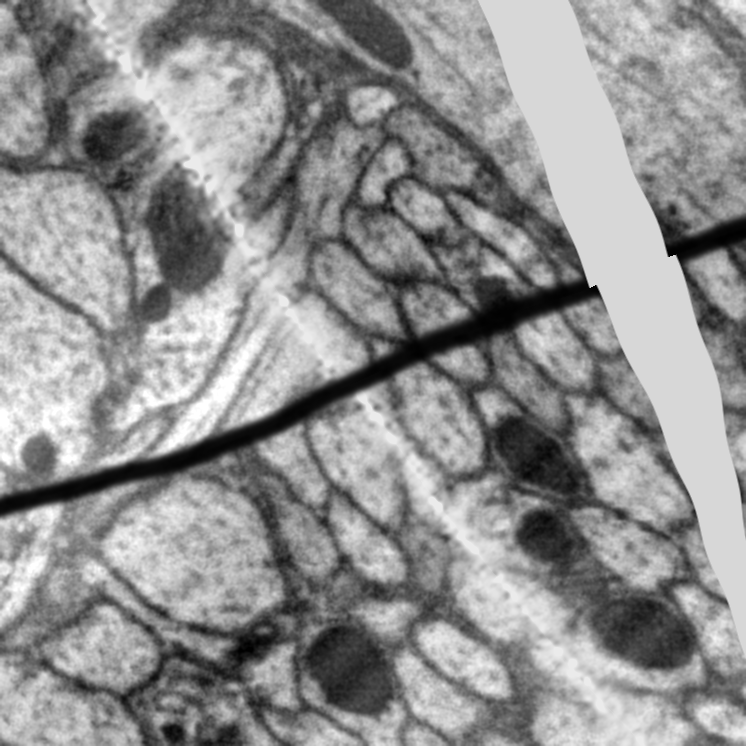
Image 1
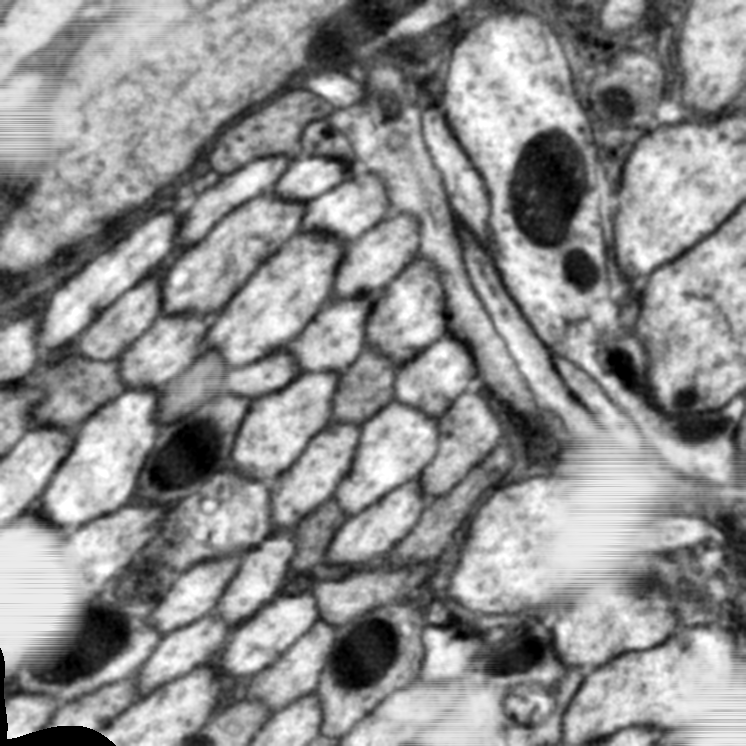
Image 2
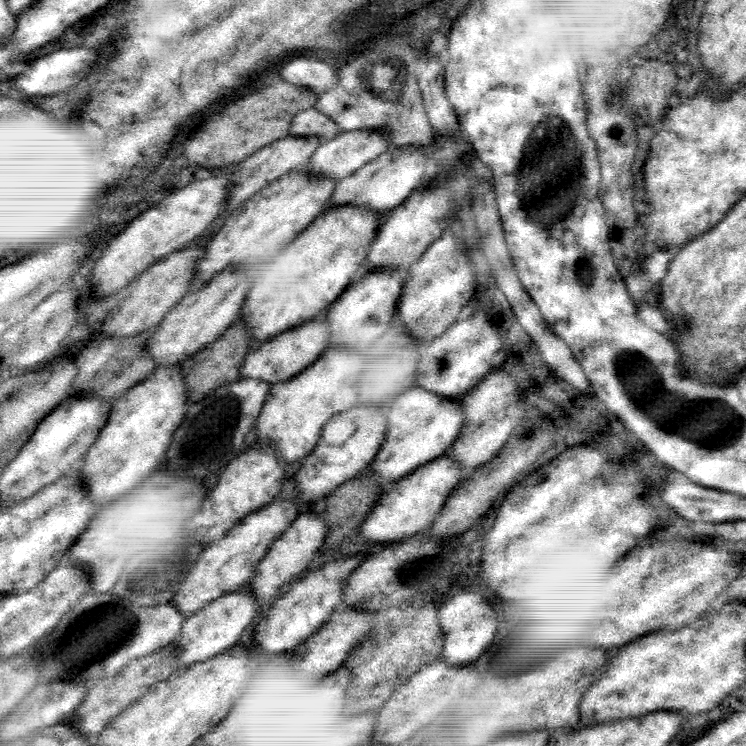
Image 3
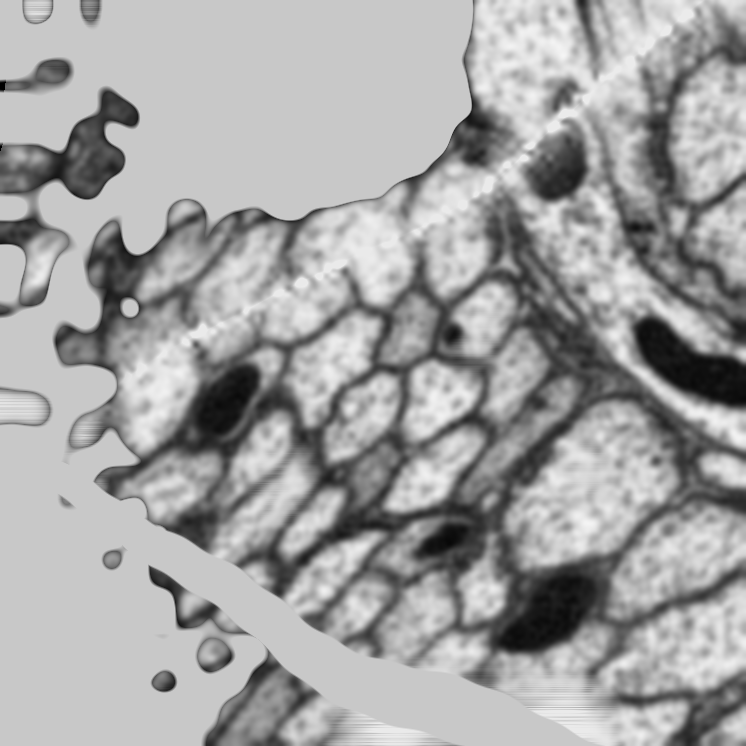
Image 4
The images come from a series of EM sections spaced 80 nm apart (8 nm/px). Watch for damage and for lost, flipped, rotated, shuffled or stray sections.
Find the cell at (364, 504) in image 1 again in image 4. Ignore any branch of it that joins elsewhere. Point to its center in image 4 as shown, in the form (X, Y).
(437, 395)

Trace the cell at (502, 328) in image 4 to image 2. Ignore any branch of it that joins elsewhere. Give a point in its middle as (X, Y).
(430, 383)

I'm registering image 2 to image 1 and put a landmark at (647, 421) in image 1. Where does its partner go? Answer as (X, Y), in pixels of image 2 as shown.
(58, 430)

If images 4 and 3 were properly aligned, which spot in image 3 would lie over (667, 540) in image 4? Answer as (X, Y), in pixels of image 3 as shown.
(658, 567)

